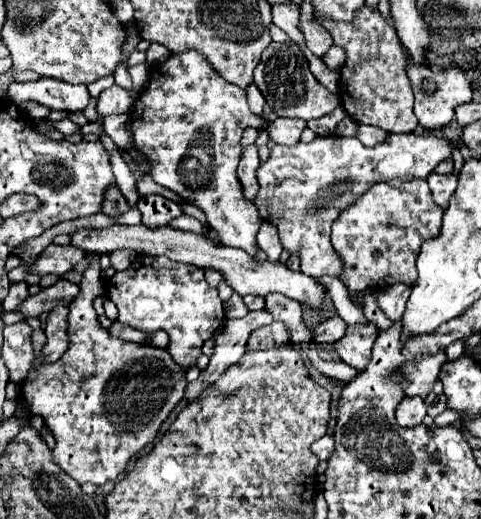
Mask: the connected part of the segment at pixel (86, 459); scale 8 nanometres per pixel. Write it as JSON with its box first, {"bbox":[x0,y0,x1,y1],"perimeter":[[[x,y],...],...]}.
{"bbox":[21,255,187,485],"perimeter":[[[89,255],[89,259],[91,267],[83,273],[83,281],[79,285],[81,291],[77,299],[69,305],[69,349],[59,361],[31,369],[21,383],[21,395],[23,403],[27,403],[29,407],[29,413],[41,415],[47,429],[53,431],[53,461],[81,485],[105,485],[109,481],[115,481],[127,469],[129,459],[133,459],[157,437],[169,413],[183,399],[187,379],[185,371],[177,367],[171,355],[167,355],[167,349],[153,349],[139,343],[115,339],[107,333],[105,327],[99,325],[97,313],[93,309],[93,299],[105,291],[99,279],[101,255]]]}

